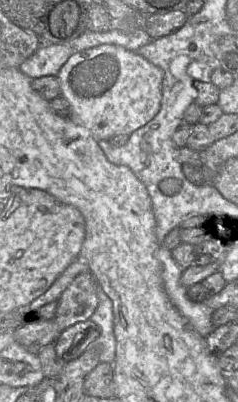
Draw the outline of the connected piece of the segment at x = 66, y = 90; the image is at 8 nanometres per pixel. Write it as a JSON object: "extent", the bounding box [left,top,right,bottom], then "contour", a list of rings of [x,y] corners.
{"extent":[58,44,164,140],"contour":[[[102,44],[75,52],[61,67],[58,78],[61,95],[71,105],[69,118],[90,131],[97,140],[109,140],[120,134],[130,135],[152,120],[160,110],[164,71],[139,55],[119,45]]]}

